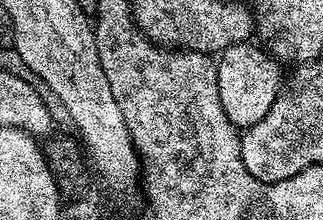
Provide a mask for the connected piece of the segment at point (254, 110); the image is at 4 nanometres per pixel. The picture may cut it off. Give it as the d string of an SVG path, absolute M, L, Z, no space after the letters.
M245 42L242 44L231 44L229 48L225 48L219 53L216 60L216 77L218 78L218 98L222 102L222 110L226 110L226 118L237 129L243 130L254 126L258 122L262 122L262 118L266 118L266 110L270 110L270 106L274 106L276 95L280 93L282 87L282 76L280 80L280 71L282 65L263 47L256 42Z

